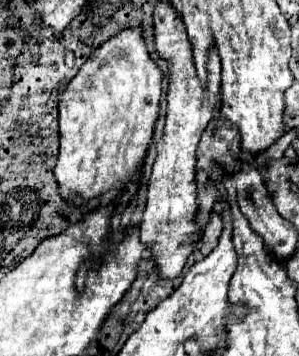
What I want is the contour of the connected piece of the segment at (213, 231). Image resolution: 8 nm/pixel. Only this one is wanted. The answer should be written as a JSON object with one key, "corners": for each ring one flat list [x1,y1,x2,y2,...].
{"corners":[[211,211,209,223,205,225,203,235,201,235,201,241,197,245,197,249,201,251,201,255,209,255,209,251,213,251,213,247,217,245,219,235,221,235,221,229,223,229,223,223,221,223,219,213,217,211]]}

